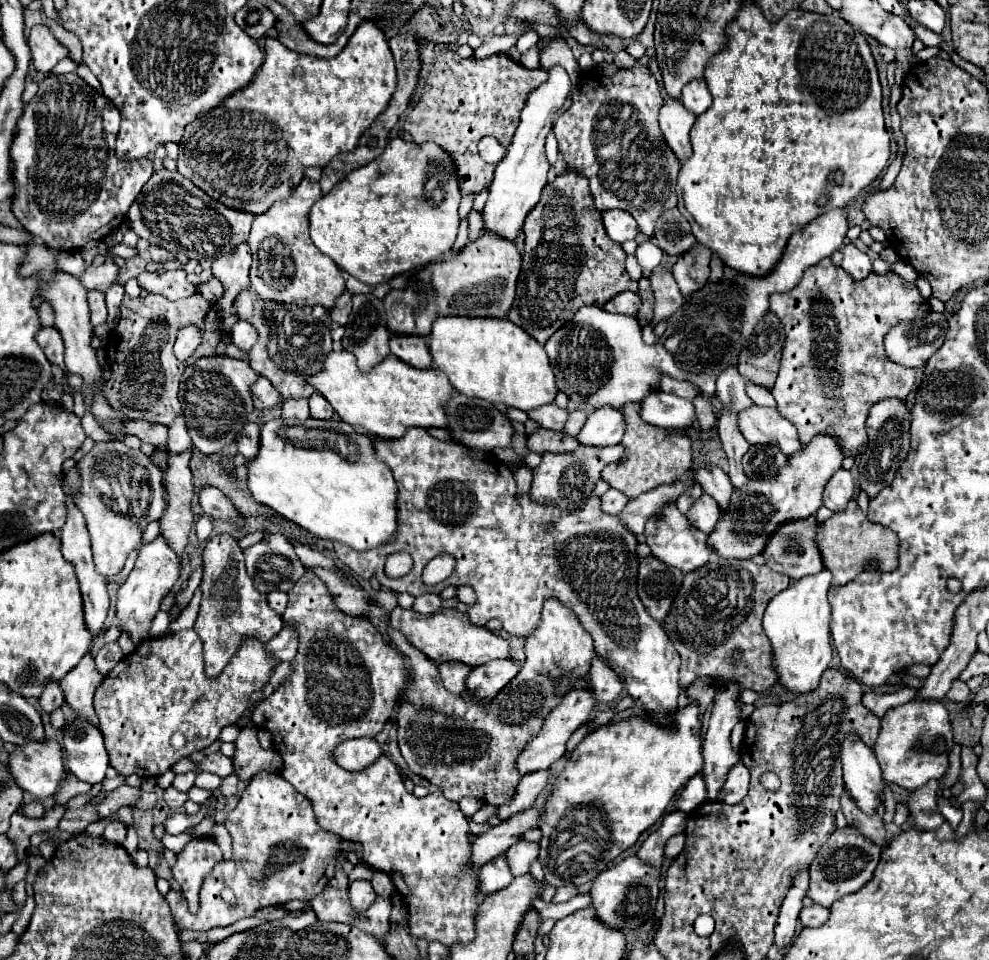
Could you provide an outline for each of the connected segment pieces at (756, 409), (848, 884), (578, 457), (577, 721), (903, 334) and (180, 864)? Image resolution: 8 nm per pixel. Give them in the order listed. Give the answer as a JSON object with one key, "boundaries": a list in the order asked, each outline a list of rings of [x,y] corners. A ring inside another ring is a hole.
{"boundaries":[[[[756,404],[740,412],[740,432],[750,444],[778,444],[786,456],[792,456],[802,448],[792,422],[776,410]]],[[[846,828],[846,830],[836,830],[828,842],[818,850],[812,866],[810,866],[810,886],[808,886],[808,896],[814,900],[814,904],[830,908],[836,900],[842,896],[860,890],[874,874],[874,868],[880,860],[882,848],[864,838],[858,830]]],[[[578,446],[572,454],[544,454],[542,464],[534,468],[534,480],[530,496],[536,502],[552,504],[562,510],[578,510],[592,496],[594,484],[600,480],[600,472],[606,464],[618,462],[624,454],[622,446]]],[[[584,686],[584,688],[572,688],[564,700],[548,714],[548,718],[544,720],[544,728],[538,736],[534,736],[528,746],[524,748],[524,752],[518,756],[516,760],[516,768],[520,770],[520,774],[528,774],[528,772],[536,772],[536,770],[546,770],[550,768],[552,762],[560,760],[562,756],[566,756],[566,742],[568,738],[574,734],[574,730],[584,724],[590,714],[596,710],[596,698],[592,694],[592,686]]],[[[928,312],[924,318],[894,326],[884,338],[888,358],[908,368],[924,366],[928,358],[940,350],[946,338],[946,324],[944,314]]],[[[212,838],[190,840],[178,854],[172,874],[182,886],[188,910],[192,914],[199,910],[200,886],[212,872],[212,866],[216,866],[216,862],[222,862],[222,850]]]]}

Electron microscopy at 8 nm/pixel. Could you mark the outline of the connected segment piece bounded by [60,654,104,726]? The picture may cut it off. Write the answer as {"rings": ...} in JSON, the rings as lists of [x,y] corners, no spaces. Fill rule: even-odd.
{"rings":[[[86,654],[76,666],[76,670],[72,670],[72,674],[66,674],[64,680],[60,682],[66,694],[66,702],[76,710],[76,714],[86,716],[94,726],[98,726],[98,718],[92,708],[92,696],[102,678],[104,676],[96,670],[92,656]]]}

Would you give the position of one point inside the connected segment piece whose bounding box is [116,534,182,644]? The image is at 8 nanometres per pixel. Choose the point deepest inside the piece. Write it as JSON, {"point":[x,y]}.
{"point":[157,569]}

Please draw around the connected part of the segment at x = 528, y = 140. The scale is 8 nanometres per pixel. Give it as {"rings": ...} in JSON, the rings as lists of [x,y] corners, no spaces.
{"rings":[[[556,64],[550,70],[546,70],[546,74],[548,74],[548,80],[528,94],[526,106],[520,116],[520,126],[518,126],[510,146],[506,148],[504,160],[494,170],[490,196],[484,206],[484,228],[492,230],[508,240],[514,240],[518,236],[526,214],[532,210],[532,206],[538,204],[540,192],[542,192],[544,184],[548,182],[546,174],[548,174],[550,164],[546,160],[544,142],[546,142],[548,132],[554,126],[554,118],[558,116],[558,110],[562,108],[562,104],[566,102],[570,90],[572,90],[568,72],[562,66]]]}

